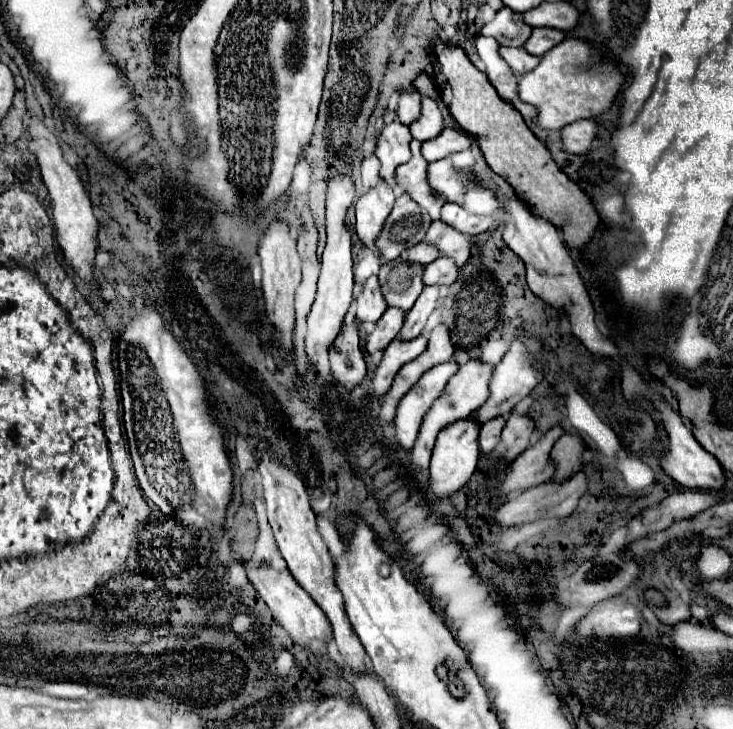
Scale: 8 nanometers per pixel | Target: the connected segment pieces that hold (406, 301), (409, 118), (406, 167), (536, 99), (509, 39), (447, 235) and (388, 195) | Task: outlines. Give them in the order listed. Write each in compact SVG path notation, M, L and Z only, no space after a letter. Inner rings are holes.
M402 257L380 267L378 279L388 307L398 307L402 311L408 311L416 303L420 291L424 289L422 269L424 269L422 265L406 261Z
M402 89L400 101L398 101L398 119L404 125L410 125L414 119L418 119L420 113L420 93L416 89Z
M414 139L410 141L412 159L396 169L394 185L396 185L398 191L410 195L412 201L416 201L432 219L438 219L440 217L440 207L444 205L444 201L442 201L442 197L438 197L430 189L430 185L426 185L428 163L420 155L420 145L422 145L420 141L414 141Z
M564 39L542 55L540 65L518 77L520 101L532 105L538 115L532 119L540 129L562 129L578 119L590 119L610 109L622 83L622 73L610 63L598 63L598 55L580 39Z
M502 7L496 17L486 23L480 31L484 37L494 37L500 45L512 45L512 47L522 47L526 39L532 33L532 27L528 27L522 21L520 13L514 13L508 7Z
M432 221L424 241L428 245L434 245L440 255L454 259L458 267L462 267L470 257L470 237L450 229L450 225L442 225L442 221Z
M378 179L378 183L366 193L366 197L358 197L356 201L356 233L364 245L368 245L376 255L374 241L382 231L382 225L394 205L394 189L388 181Z

